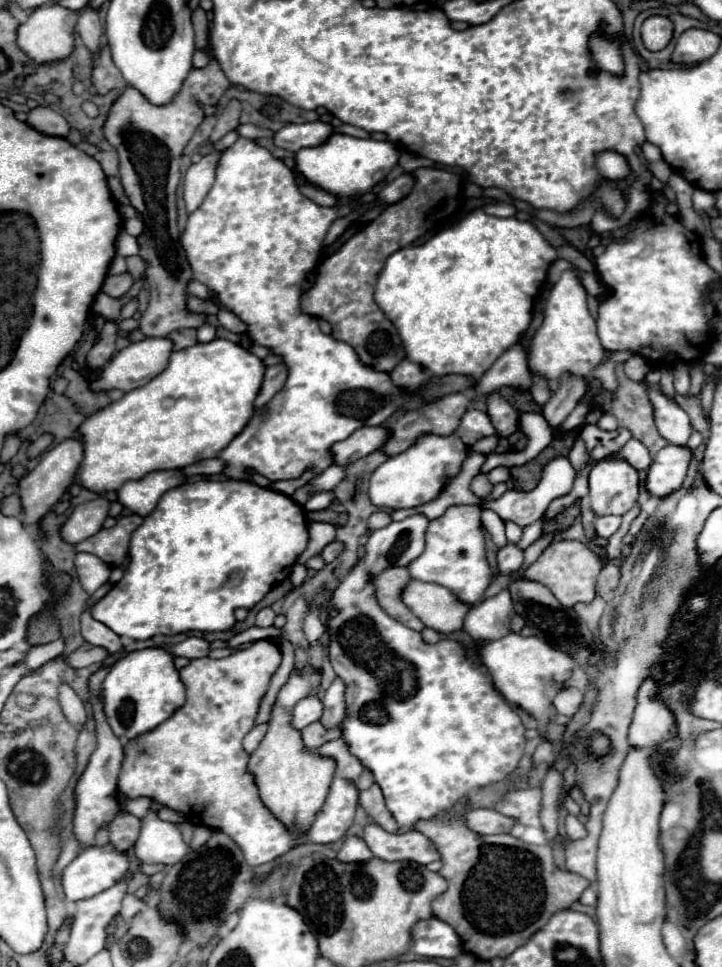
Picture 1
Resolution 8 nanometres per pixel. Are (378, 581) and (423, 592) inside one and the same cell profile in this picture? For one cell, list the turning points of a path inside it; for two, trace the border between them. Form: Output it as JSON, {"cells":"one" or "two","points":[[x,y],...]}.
{"cells":"two","points":[[412,578],[405,585],[403,591],[401,591],[399,599],[403,605],[411,609],[426,628]]}

